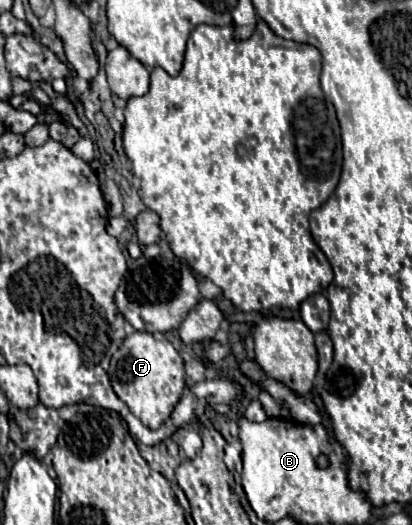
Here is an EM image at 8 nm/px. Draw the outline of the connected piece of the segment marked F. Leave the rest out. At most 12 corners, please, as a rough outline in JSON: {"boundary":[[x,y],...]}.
{"boundary":[[130,334],[110,362],[110,384],[150,430],[184,390],[170,342]]}

